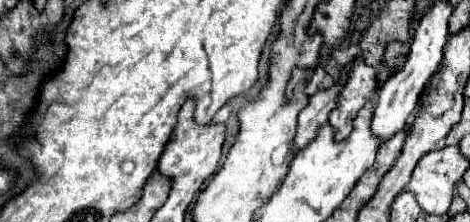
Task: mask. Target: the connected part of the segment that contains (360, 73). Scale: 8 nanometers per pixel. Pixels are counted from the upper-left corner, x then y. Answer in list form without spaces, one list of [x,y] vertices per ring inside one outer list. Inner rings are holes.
[[[358,59],[350,71],[348,83],[340,93],[340,101],[336,109],[330,113],[330,125],[334,129],[336,141],[346,139],[350,135],[354,117],[372,99],[376,87],[378,87],[376,69],[368,67],[364,61]]]

